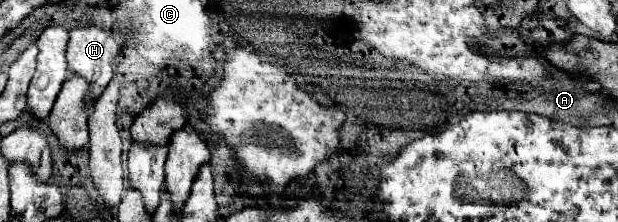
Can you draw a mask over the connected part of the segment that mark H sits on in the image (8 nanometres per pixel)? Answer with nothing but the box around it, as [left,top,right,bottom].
[67,25,127,103]

